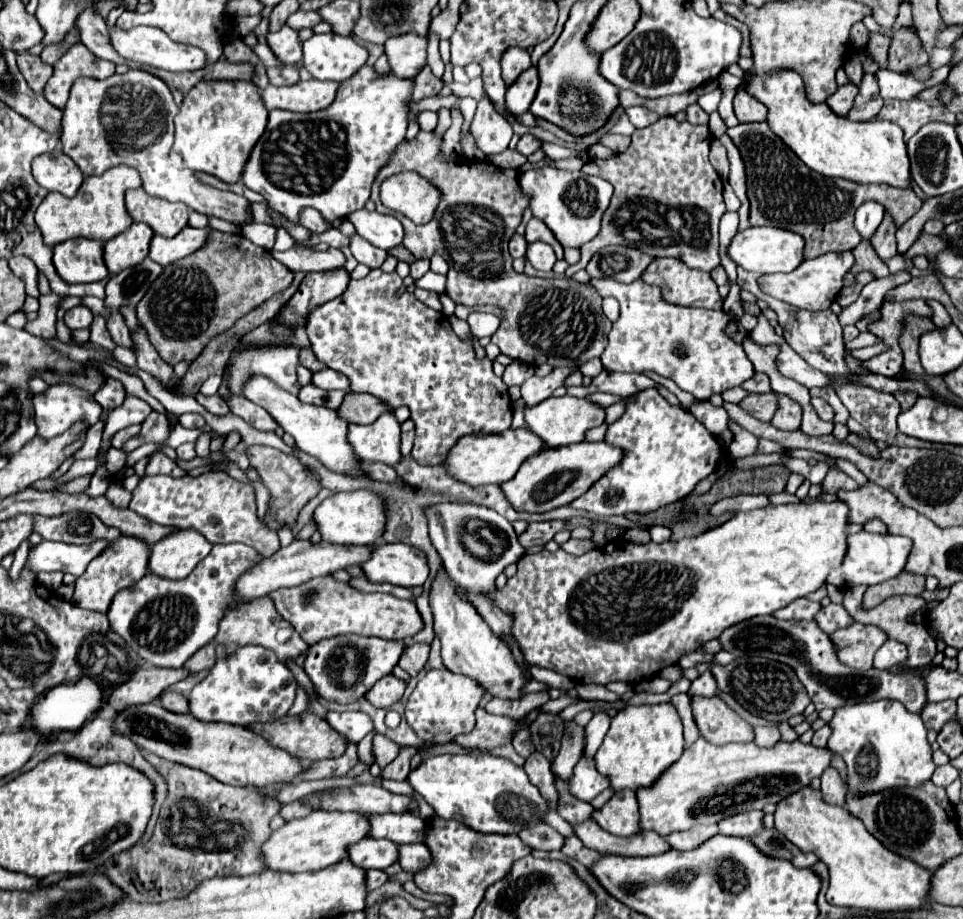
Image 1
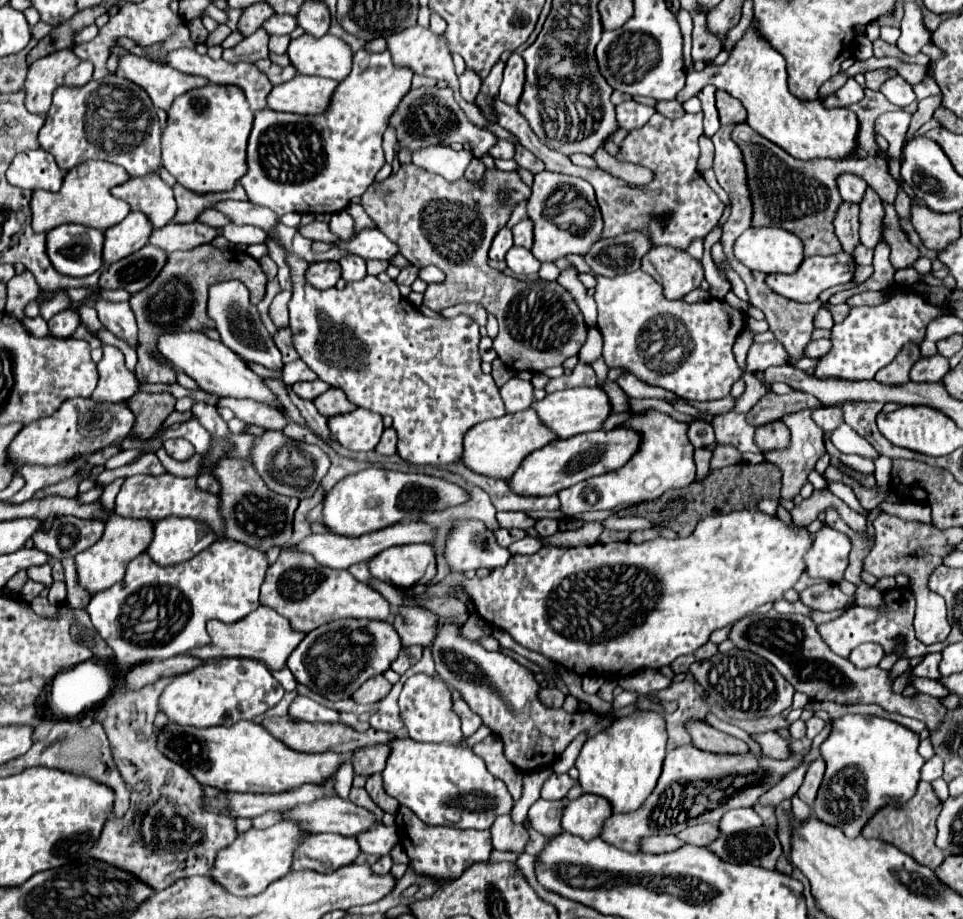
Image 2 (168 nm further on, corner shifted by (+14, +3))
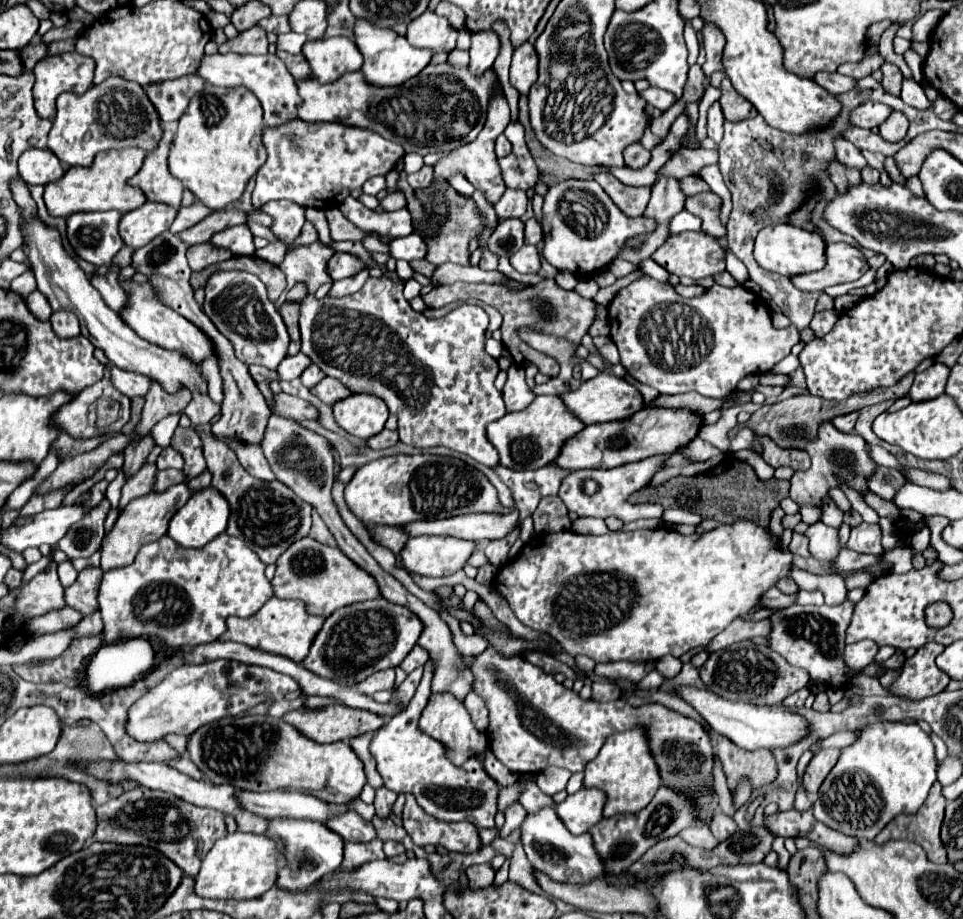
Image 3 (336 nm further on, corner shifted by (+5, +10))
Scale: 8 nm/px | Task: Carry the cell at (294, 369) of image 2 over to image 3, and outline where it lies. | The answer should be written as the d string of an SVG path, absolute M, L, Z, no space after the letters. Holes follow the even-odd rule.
M297 353L297 355L287 355L281 363L279 363L279 367L277 367L277 371L279 371L279 375L281 375L281 381L293 381L293 379L297 379L297 377L301 377L301 373L307 369L311 365L311 359L307 357L307 355L303 355L303 353Z

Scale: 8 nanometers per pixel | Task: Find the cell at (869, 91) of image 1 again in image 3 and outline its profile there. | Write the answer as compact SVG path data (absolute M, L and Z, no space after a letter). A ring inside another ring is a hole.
M817 73L813 77L813 81L817 81L823 89L831 91L833 95L841 95L847 91L853 91L857 87L857 81L851 77L843 77L839 73Z

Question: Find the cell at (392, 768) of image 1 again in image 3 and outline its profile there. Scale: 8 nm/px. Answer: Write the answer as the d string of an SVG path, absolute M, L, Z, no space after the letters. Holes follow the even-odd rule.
M385 787L375 789L375 803L373 805L375 805L375 811L379 817L389 817L395 801L397 801L397 793L393 793Z

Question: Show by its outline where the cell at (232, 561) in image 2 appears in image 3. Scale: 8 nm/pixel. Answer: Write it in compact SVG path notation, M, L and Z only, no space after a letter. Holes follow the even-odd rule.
M221 533L215 541L203 549L183 549L175 545L167 535L155 543L147 543L139 549L135 561L127 567L107 571L99 587L99 611L103 619L103 643L123 643L135 637L155 639L165 647L195 647L201 643L217 641L225 633L225 619L229 615L251 617L271 597L271 585L265 577L263 561L247 549L243 539Z

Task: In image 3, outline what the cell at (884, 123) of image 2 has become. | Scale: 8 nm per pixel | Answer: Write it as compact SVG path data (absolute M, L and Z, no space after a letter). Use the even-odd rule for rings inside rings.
M863 103L859 105L853 113L851 113L851 123L857 127L865 127L865 129L873 129L879 127L889 115L893 113L893 109L889 105L883 103Z

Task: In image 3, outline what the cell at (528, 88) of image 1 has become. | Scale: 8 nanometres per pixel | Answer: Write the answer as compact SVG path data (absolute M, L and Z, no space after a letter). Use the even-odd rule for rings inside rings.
M523 43L513 51L511 85L521 95L527 95L535 81L537 81L537 51L531 43Z

